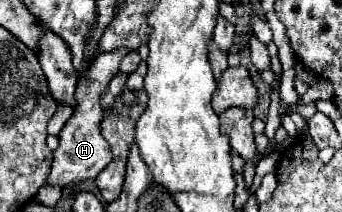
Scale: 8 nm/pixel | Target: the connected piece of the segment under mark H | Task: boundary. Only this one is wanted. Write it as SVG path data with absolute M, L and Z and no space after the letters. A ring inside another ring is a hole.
M131 50L99 52L95 62L91 62L91 70L87 70L87 74L83 74L83 78L79 78L77 90L75 90L77 108L59 136L59 148L55 150L53 168L51 168L51 174L47 178L49 184L65 188L65 186L95 178L111 162L111 150L107 146L107 140L101 136L101 120L103 120L101 96L107 92L111 78L119 72L119 64L129 52Z

